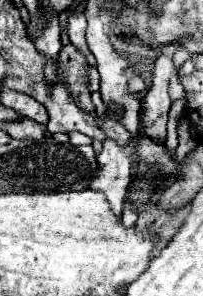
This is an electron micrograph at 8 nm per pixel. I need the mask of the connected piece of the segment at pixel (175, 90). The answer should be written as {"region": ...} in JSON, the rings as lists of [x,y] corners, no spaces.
{"region":[[[174,73],[173,77],[170,80],[169,95],[172,102],[177,99],[185,98],[185,90],[181,89],[181,83],[178,77],[178,73]]]}

